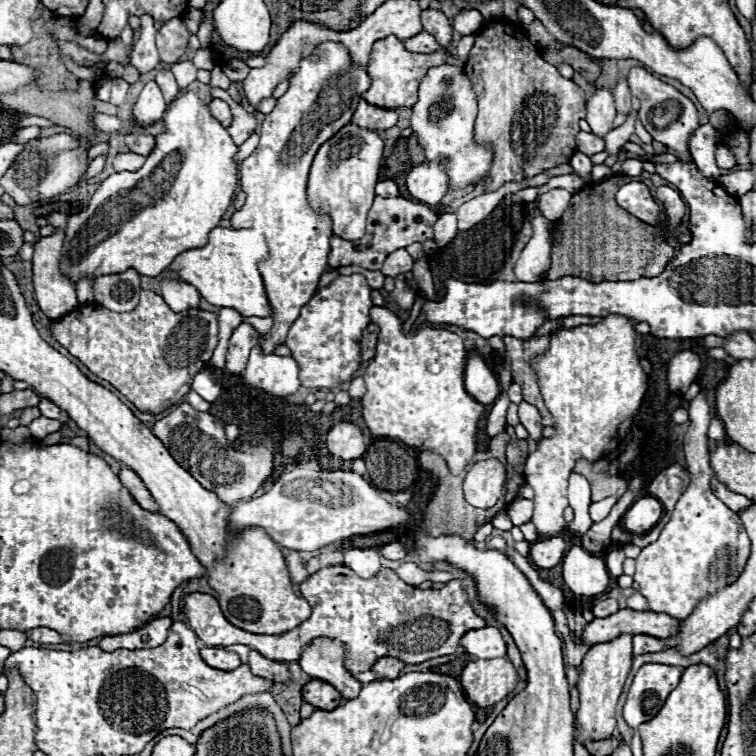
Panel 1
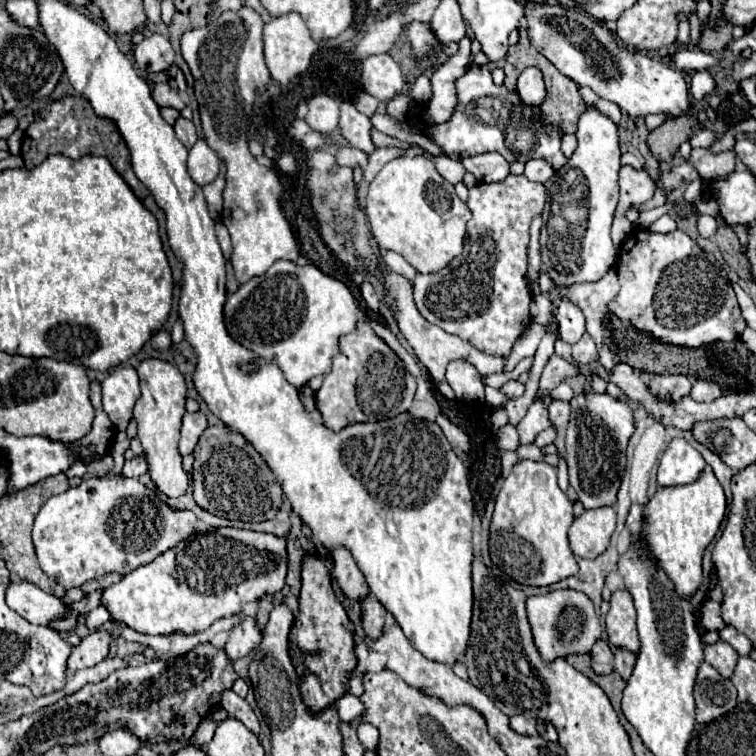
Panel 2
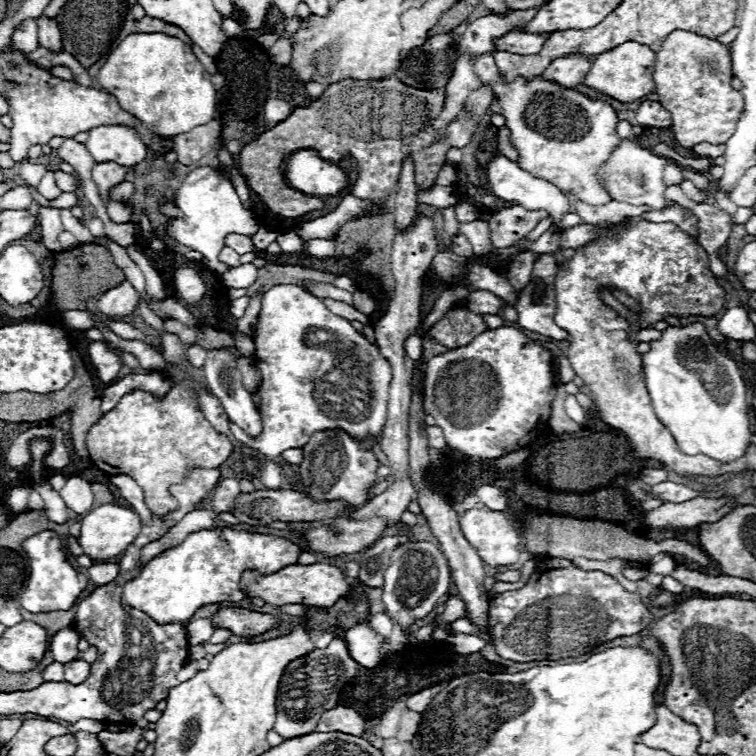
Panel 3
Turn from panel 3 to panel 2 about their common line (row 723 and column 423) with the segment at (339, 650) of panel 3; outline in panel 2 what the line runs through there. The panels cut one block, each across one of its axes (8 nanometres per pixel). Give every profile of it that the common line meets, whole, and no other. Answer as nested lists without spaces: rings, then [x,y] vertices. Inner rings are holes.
[[[508,176],[504,182],[486,184],[478,182],[470,188],[468,208],[472,218],[468,222],[468,236],[464,252],[454,258],[446,268],[434,274],[416,274],[414,278],[414,302],[418,312],[448,334],[456,334],[462,340],[472,342],[478,350],[488,354],[510,354],[514,342],[530,324],[528,304],[532,300],[526,286],[526,244],[528,228],[534,216],[542,214],[546,204],[546,188],[540,182],[532,182],[524,176]]]

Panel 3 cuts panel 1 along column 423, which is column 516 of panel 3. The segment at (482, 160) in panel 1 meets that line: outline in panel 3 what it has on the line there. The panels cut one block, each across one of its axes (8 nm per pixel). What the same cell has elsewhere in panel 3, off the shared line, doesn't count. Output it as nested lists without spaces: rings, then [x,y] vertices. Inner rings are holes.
[[[480,54],[472,62],[472,68],[482,82],[492,84],[500,94],[498,104],[510,130],[510,142],[518,150],[520,168],[532,176],[550,180],[562,192],[570,192],[586,204],[600,206],[612,200],[608,192],[598,186],[594,176],[598,166],[610,158],[610,152],[620,142],[616,132],[618,114],[610,104],[592,100],[582,92],[574,92],[572,88],[546,82],[542,76],[530,80],[528,84],[522,78],[504,84],[498,78],[494,54]]]

